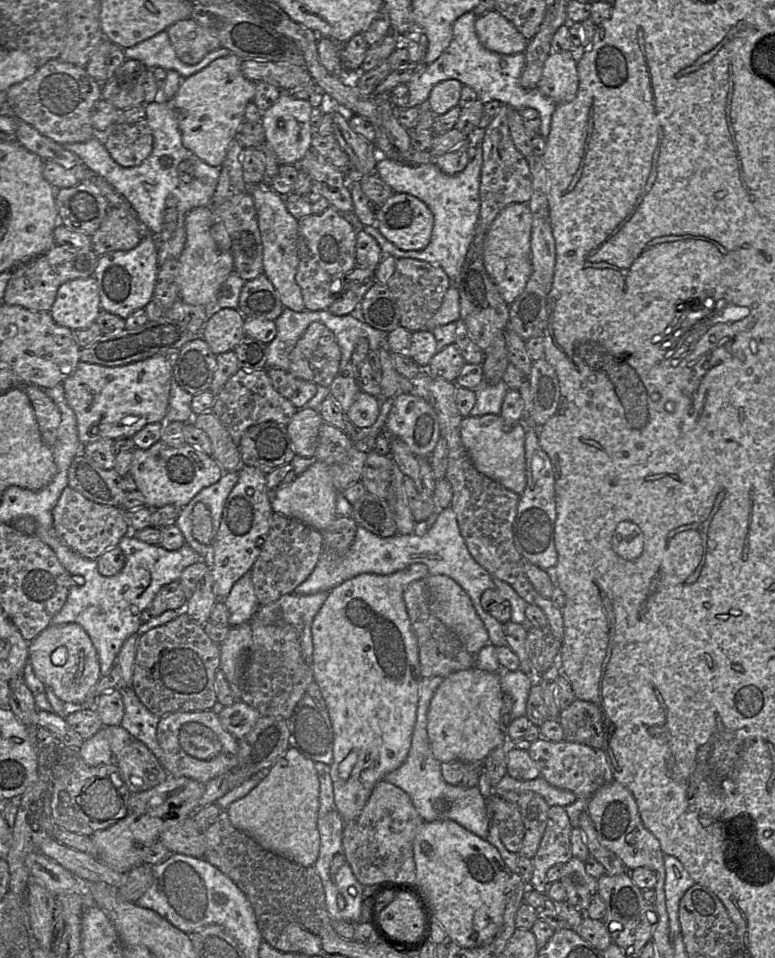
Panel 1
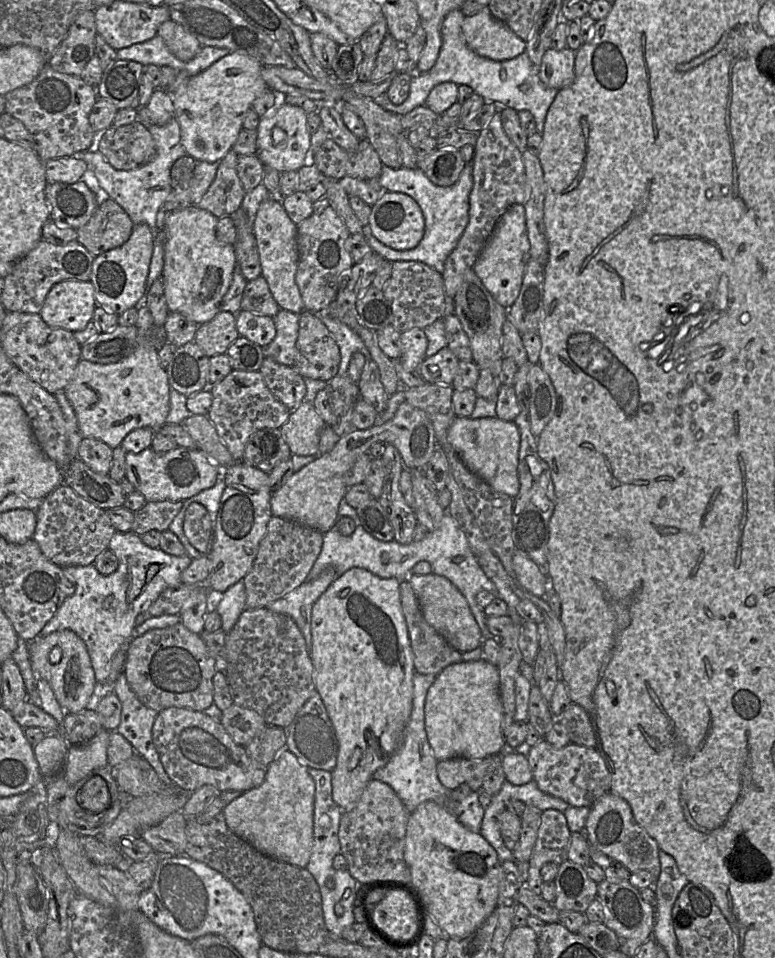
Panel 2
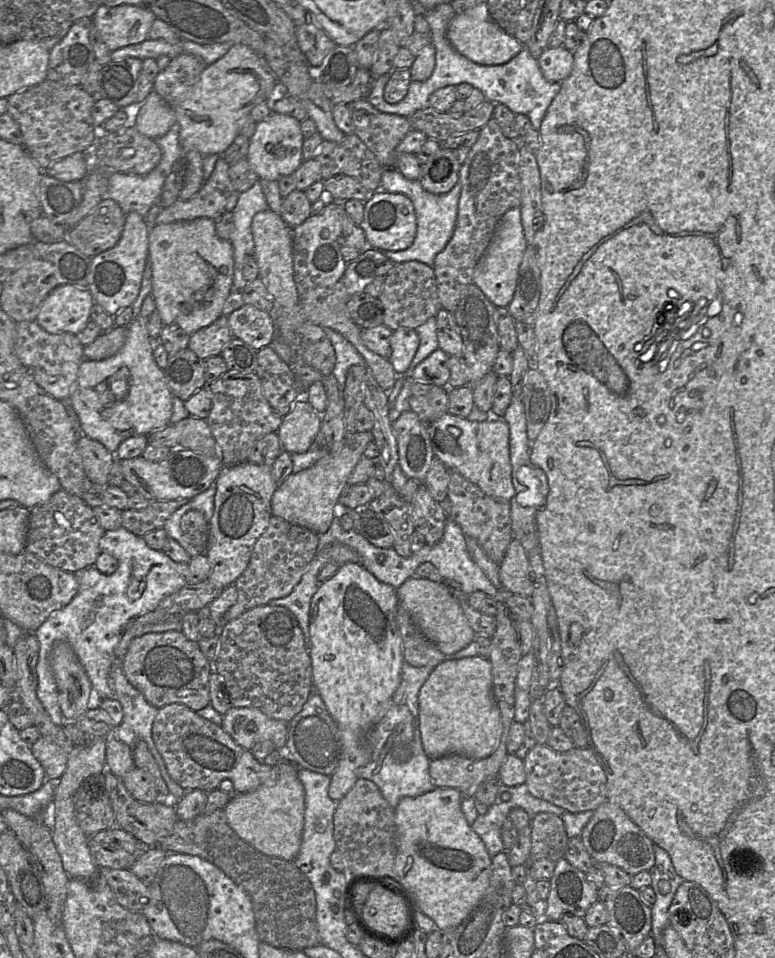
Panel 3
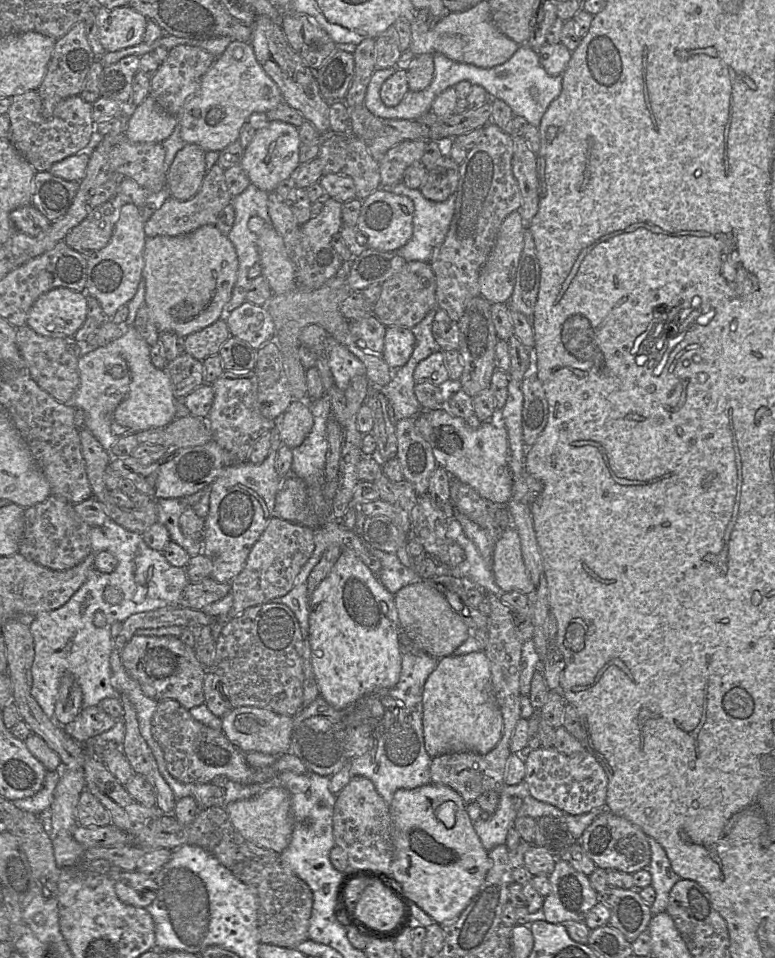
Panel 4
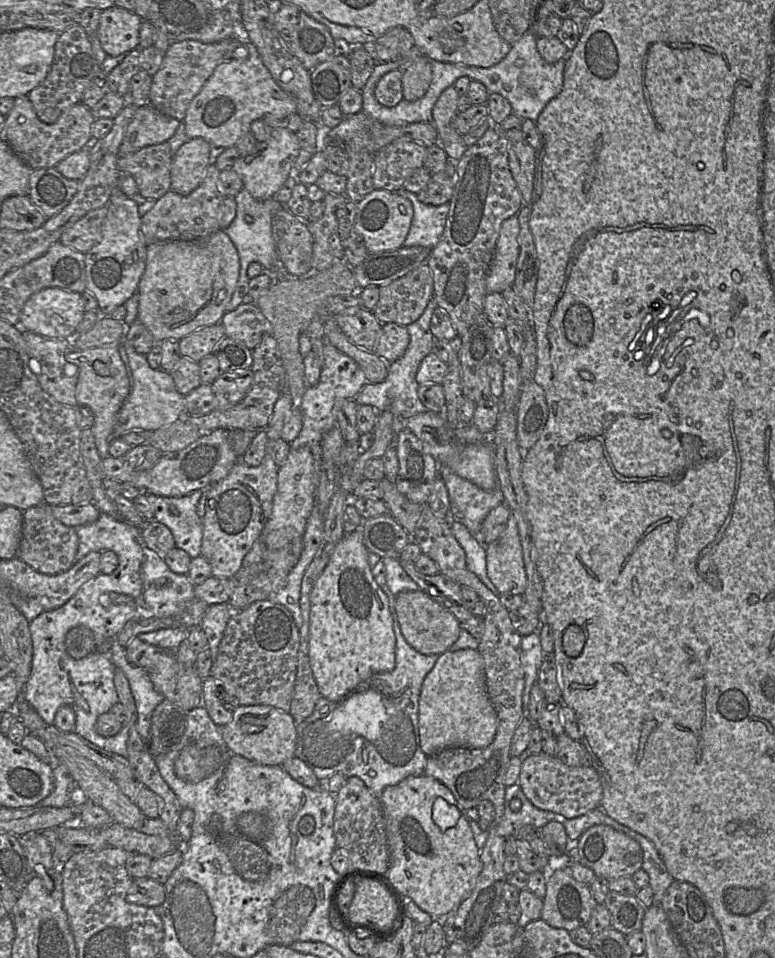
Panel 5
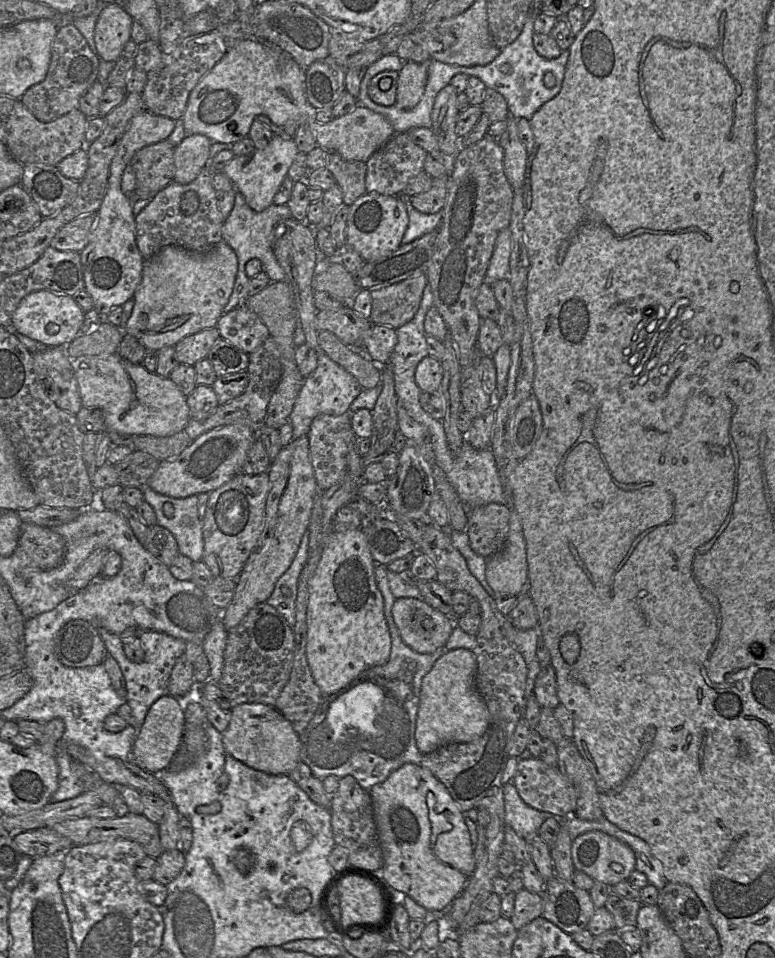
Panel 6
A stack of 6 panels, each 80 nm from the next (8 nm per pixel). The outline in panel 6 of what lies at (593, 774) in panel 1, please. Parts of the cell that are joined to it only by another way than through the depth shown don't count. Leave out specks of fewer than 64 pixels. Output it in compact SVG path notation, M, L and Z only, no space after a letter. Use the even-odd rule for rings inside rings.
M540 758L521 759L517 765L512 784L528 806L542 812L551 813L561 820L574 816L578 791L557 766L549 766Z

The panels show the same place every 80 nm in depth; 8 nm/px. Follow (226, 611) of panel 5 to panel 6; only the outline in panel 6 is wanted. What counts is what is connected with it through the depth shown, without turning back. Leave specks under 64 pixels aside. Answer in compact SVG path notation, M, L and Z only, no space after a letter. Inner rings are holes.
M217 620L203 640L203 653L210 666L210 680L219 682L224 662L224 651L227 642L227 630L221 620Z

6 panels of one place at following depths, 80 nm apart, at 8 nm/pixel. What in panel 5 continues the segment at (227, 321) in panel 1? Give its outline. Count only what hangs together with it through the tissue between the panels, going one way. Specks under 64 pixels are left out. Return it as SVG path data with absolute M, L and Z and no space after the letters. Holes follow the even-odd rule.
M219 322L195 331L179 341L182 357L200 362L213 353L214 348L224 339L225 331Z

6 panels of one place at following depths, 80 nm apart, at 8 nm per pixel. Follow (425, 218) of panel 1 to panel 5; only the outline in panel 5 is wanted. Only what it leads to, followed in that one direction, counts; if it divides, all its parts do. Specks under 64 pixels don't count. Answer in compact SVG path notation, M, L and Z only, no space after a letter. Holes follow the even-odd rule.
M374 189L357 203L353 226L369 253L395 251L403 246L413 218L413 205L407 199L384 189Z

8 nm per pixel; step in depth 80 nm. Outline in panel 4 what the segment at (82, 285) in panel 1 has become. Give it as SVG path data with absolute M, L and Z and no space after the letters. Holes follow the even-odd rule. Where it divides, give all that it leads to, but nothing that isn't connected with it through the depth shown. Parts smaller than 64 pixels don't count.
M57 287L42 294L29 310L26 325L51 338L72 338L87 319L86 292Z

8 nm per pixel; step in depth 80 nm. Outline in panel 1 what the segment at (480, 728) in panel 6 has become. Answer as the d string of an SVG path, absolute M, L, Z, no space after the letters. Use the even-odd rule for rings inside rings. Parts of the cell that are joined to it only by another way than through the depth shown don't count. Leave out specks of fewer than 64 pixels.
M474 666L444 678L427 711L427 735L434 757L441 763L483 763L488 754L505 741L502 706L500 671L487 672Z

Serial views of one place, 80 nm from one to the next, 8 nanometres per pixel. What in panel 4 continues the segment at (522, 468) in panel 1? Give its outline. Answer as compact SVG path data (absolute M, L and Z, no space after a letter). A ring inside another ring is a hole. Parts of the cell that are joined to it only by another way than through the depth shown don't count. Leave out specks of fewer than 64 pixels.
M439 407L423 410L414 421L417 430L430 444L438 466L472 487L481 497L501 506L508 504L512 497L508 434L497 418L471 426L466 420L453 416L446 407Z

